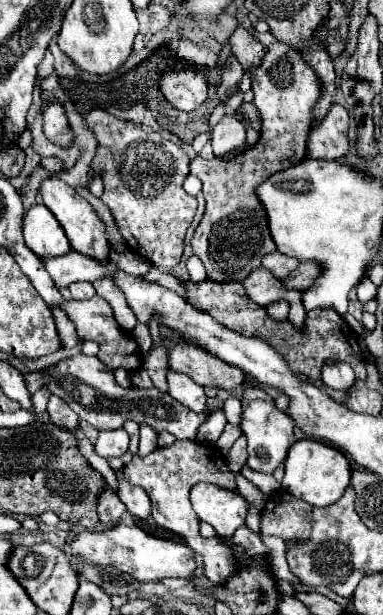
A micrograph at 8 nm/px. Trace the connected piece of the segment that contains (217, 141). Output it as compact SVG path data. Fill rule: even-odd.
M224 117L212 129L211 141L215 156L224 157L226 153L232 151L232 143L234 143L234 149L238 145L242 145L242 141L244 141L244 127L234 117ZM226 141L230 143L230 147L226 145Z

